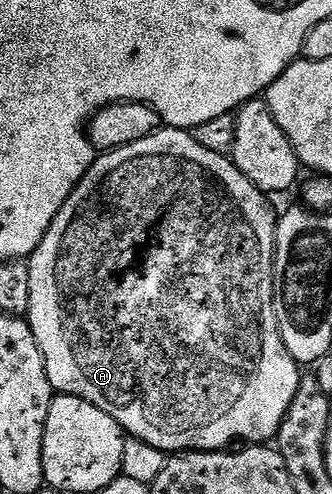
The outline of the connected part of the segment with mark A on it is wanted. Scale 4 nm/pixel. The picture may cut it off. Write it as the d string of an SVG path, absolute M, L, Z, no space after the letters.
M161 128L155 134L146 136L134 144L126 144L117 150L110 150L101 153L97 157L96 163L86 172L86 176L74 188L72 195L62 204L58 216L50 224L42 244L33 252L31 258L27 259L28 271L30 272L30 308L26 315L26 321L31 326L38 348L44 357L46 364L46 376L50 380L53 391L56 394L69 394L78 396L94 408L102 408L106 416L113 418L124 430L125 435L142 440L154 448L165 452L187 452L189 450L222 450L231 447L233 444L264 444L269 440L275 439L278 428L290 408L290 400L294 400L294 392L298 392L298 384L302 377L301 367L290 356L286 344L280 335L278 320L274 312L272 303L272 259L276 256L276 224L278 221L277 211L272 211L269 195L251 182L247 176L236 166L231 157L227 154L210 152L198 144L198 140L192 138L191 133L186 130L177 130L175 128Z

